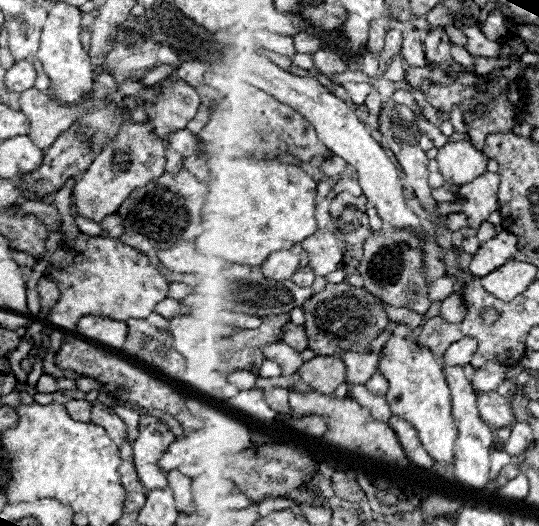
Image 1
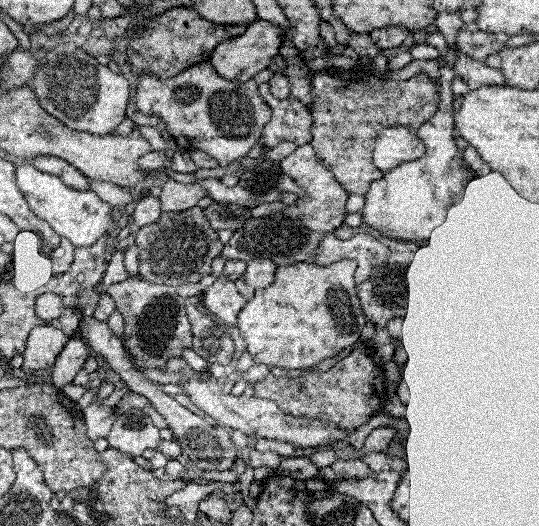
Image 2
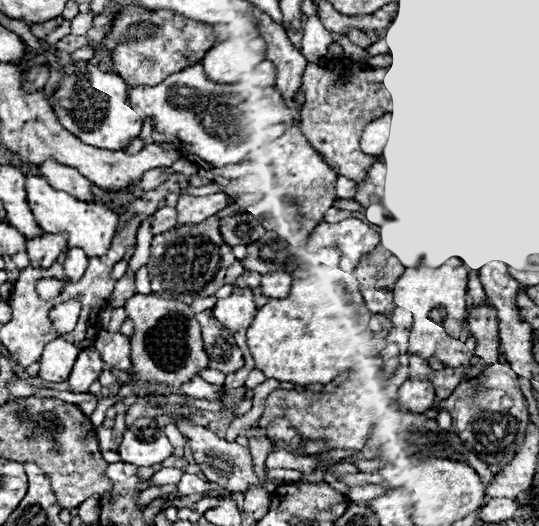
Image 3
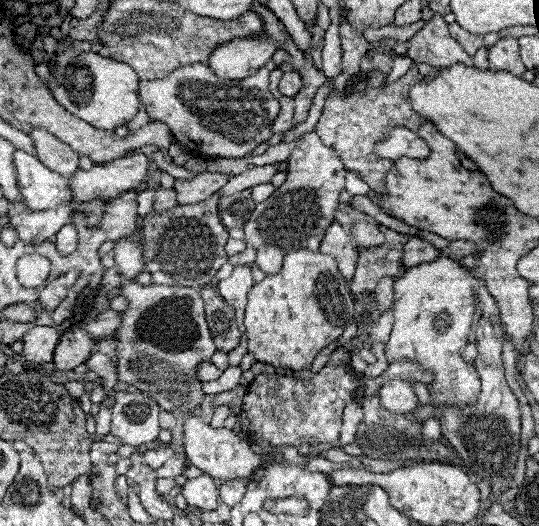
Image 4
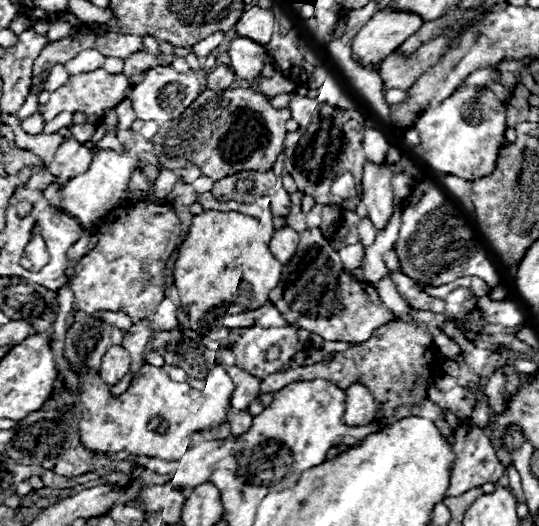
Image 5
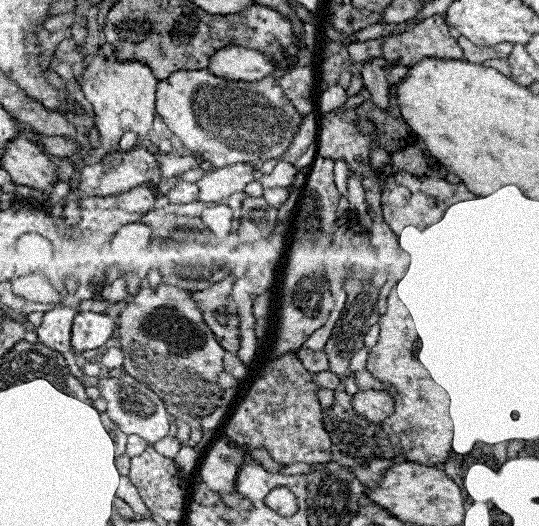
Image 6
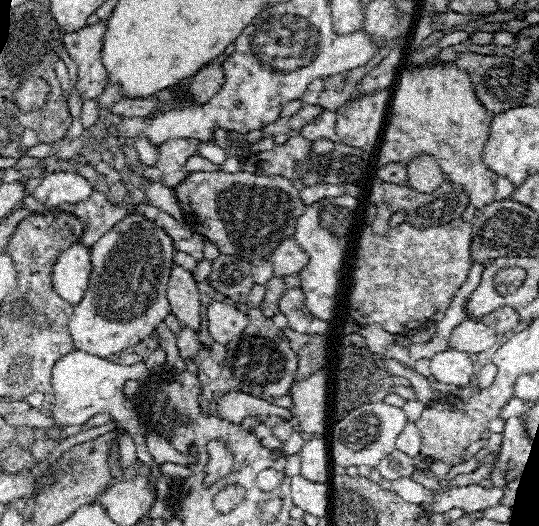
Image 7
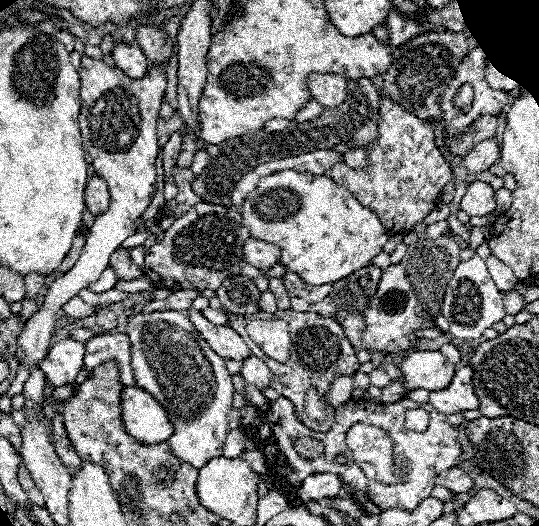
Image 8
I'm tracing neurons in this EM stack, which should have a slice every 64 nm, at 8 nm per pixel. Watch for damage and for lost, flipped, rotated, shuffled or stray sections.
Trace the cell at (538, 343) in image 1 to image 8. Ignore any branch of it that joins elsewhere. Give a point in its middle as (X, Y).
(457, 480)

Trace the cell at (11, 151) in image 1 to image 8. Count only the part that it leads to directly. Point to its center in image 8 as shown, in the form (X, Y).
(131, 59)

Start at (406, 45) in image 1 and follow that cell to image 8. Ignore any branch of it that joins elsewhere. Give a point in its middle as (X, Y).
(479, 199)

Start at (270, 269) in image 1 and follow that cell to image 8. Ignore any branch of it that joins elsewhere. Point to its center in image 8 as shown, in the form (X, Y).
(261, 254)

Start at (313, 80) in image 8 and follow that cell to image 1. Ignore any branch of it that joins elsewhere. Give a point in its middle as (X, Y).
(172, 107)

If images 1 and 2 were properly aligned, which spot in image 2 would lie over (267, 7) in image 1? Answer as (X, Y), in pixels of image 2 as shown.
(369, 497)

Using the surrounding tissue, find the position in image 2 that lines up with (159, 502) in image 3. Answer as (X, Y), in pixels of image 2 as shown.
(146, 488)

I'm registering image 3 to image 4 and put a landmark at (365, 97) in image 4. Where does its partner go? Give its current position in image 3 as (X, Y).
(352, 86)

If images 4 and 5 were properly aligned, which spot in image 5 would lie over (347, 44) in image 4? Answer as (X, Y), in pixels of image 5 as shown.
(492, 359)

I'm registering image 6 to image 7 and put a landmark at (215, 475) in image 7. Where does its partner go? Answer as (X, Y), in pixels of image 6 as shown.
(56, 232)

